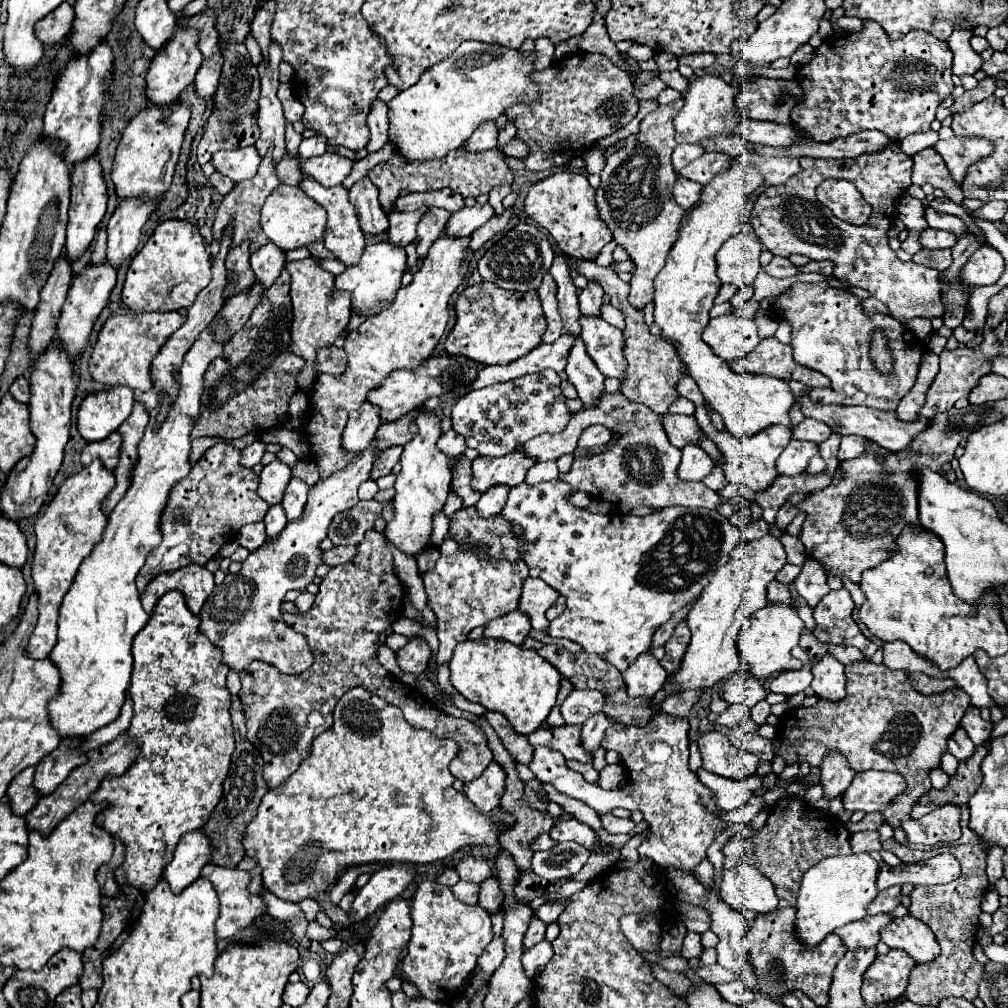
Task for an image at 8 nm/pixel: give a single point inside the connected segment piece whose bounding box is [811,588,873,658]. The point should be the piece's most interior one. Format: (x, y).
(833, 615)

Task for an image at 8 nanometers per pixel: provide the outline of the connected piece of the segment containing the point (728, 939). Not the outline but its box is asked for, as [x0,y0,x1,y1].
[703,890,761,996]

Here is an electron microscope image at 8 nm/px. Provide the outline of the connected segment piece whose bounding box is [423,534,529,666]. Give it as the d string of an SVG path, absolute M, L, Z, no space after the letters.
M447 534L443 544L439 546L441 558L435 568L423 574L427 604L437 614L437 636L439 636L439 654L437 664L449 664L453 658L453 650L457 642L467 640L469 632L477 626L485 626L487 622L511 612L517 608L523 580L527 574L527 564L517 562L487 562L483 554L475 554L471 550L463 552Z

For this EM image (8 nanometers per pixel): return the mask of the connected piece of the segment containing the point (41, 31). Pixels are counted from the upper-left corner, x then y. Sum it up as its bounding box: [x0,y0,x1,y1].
[35,2,75,44]

